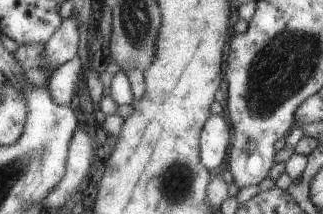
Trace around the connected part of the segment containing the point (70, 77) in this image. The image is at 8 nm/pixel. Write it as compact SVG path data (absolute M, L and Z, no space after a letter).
M80 52L70 61L63 63L47 83L51 99L58 105L76 106L75 81L82 75L82 61Z

